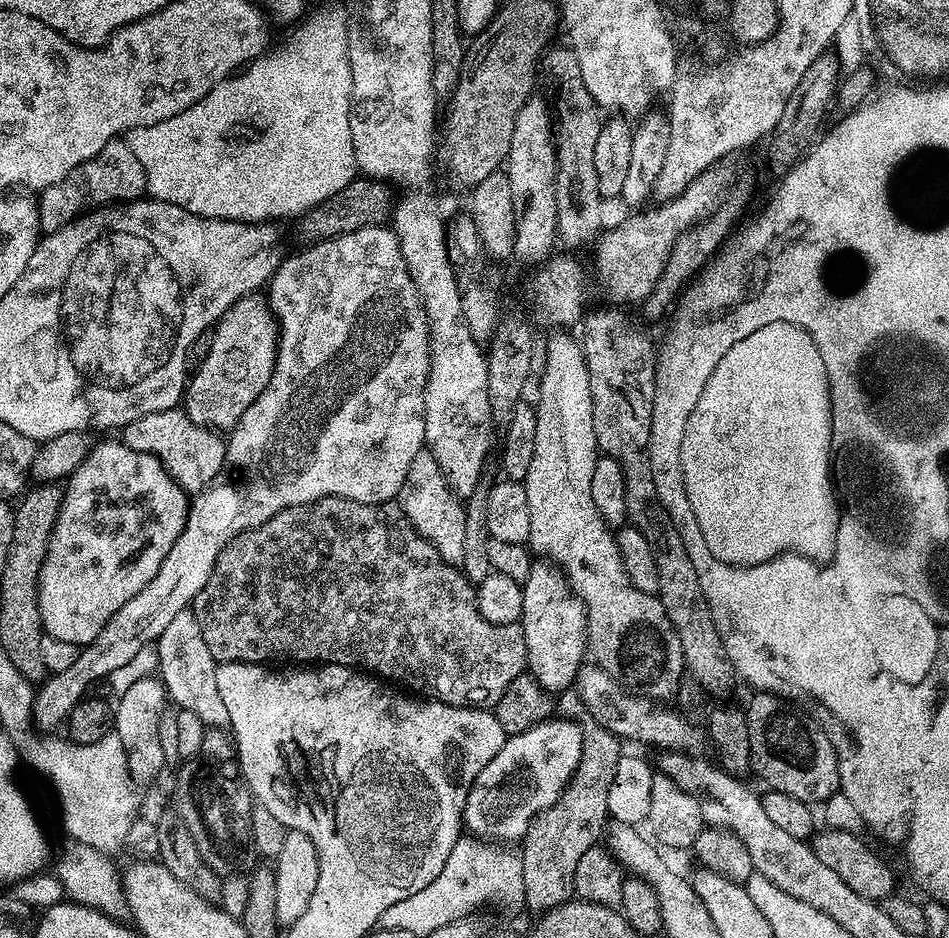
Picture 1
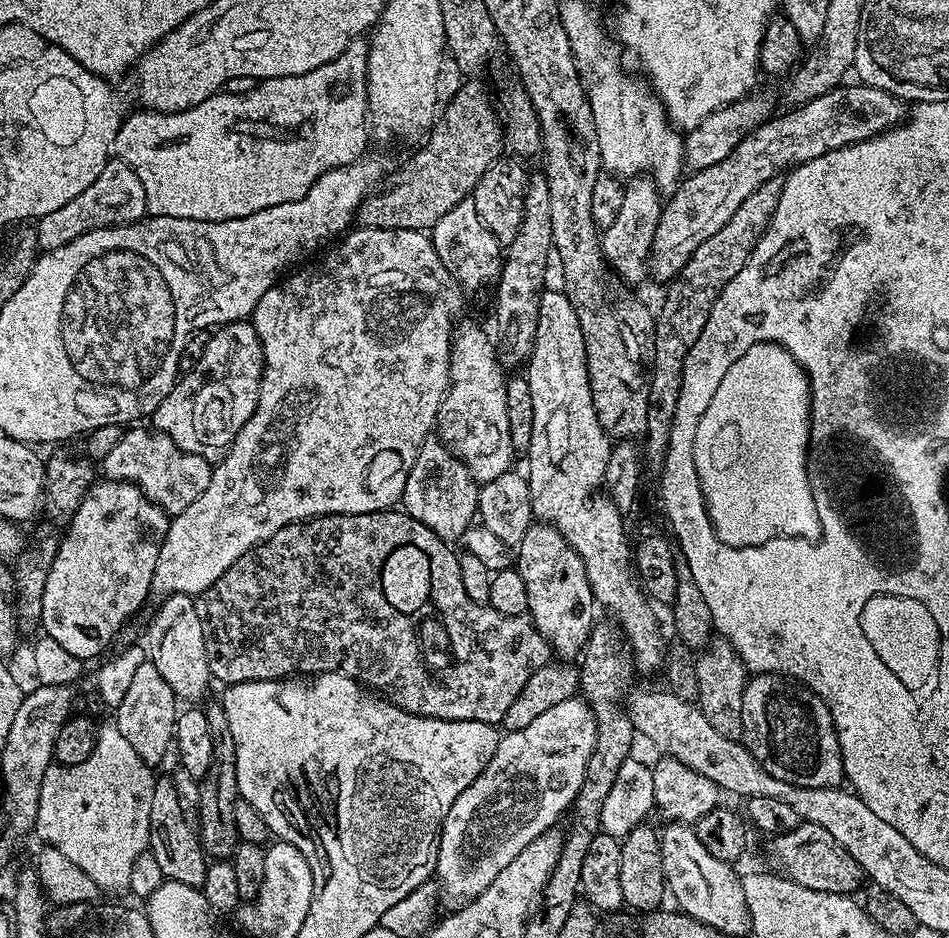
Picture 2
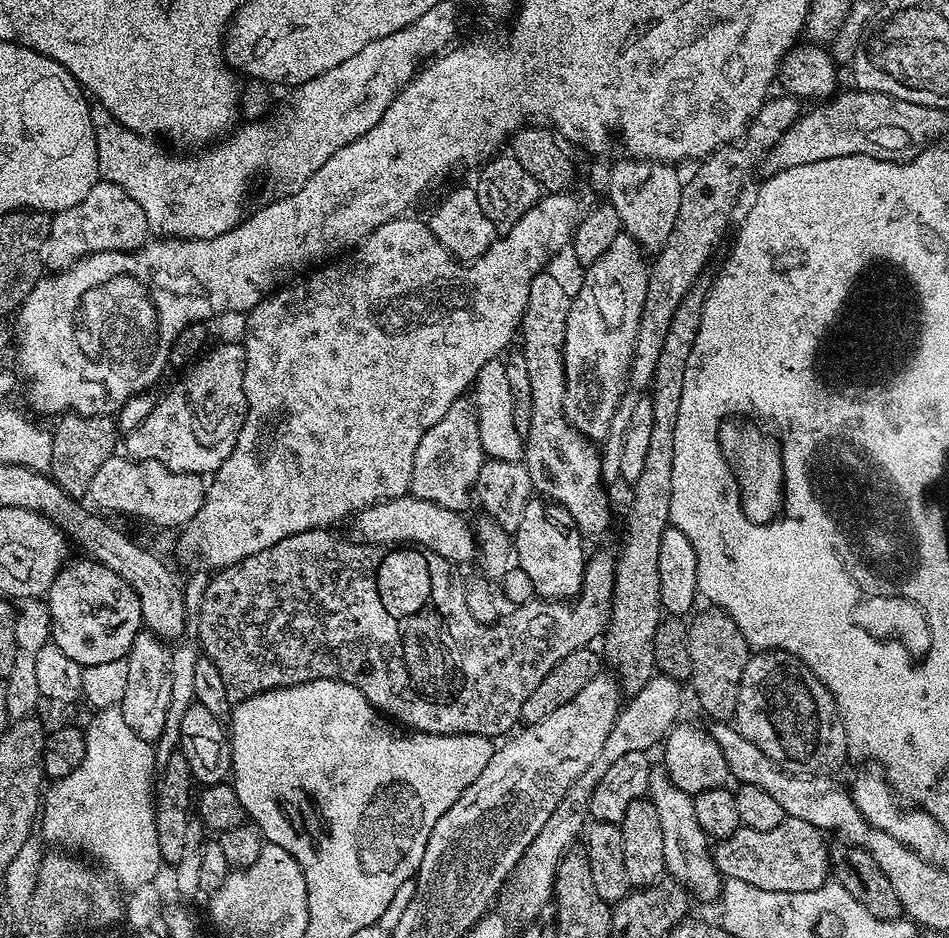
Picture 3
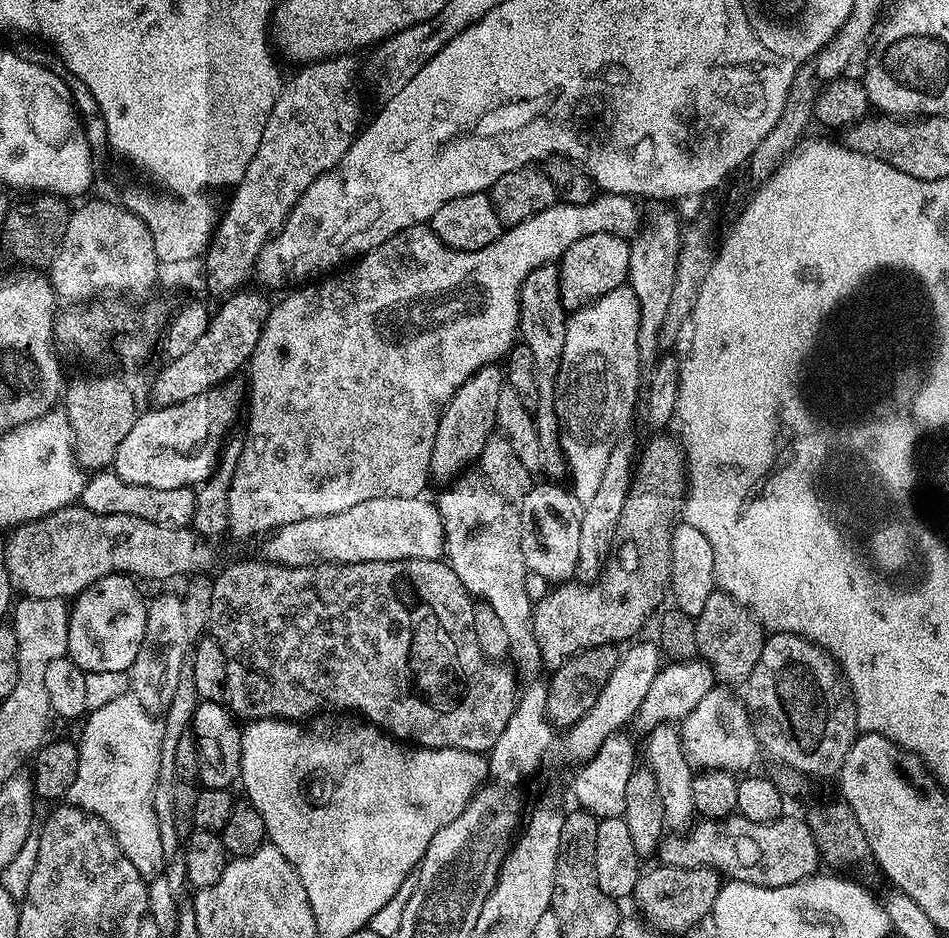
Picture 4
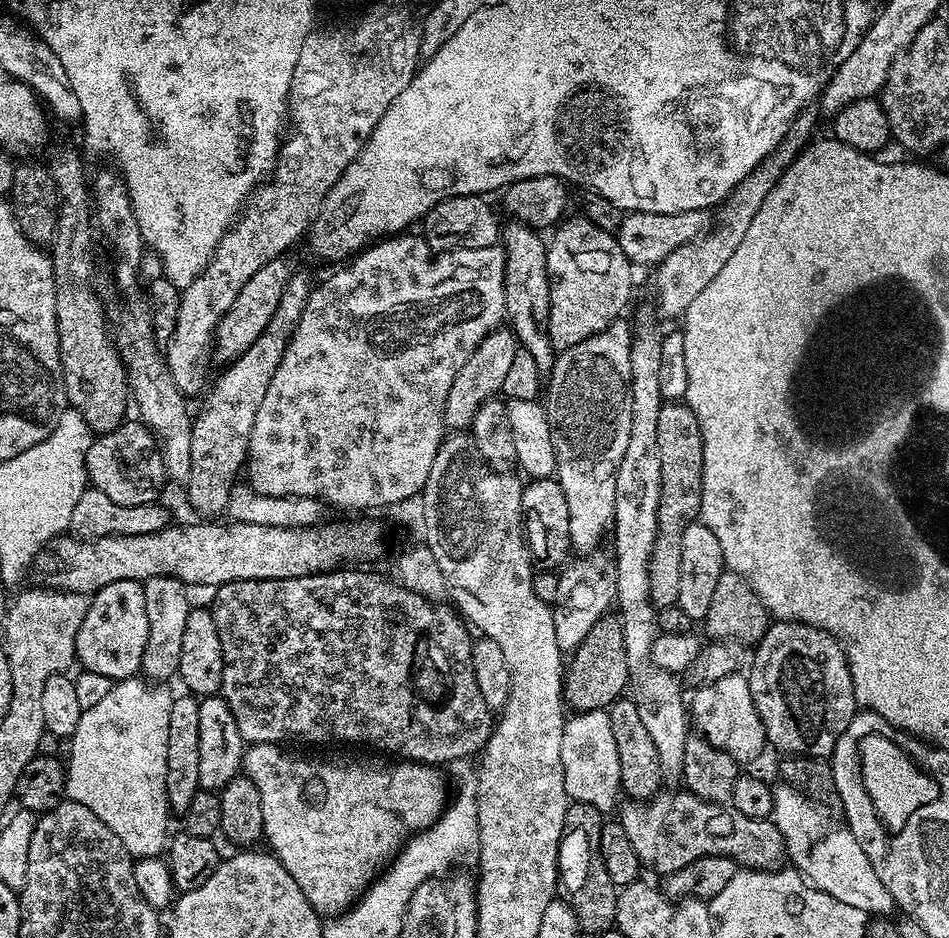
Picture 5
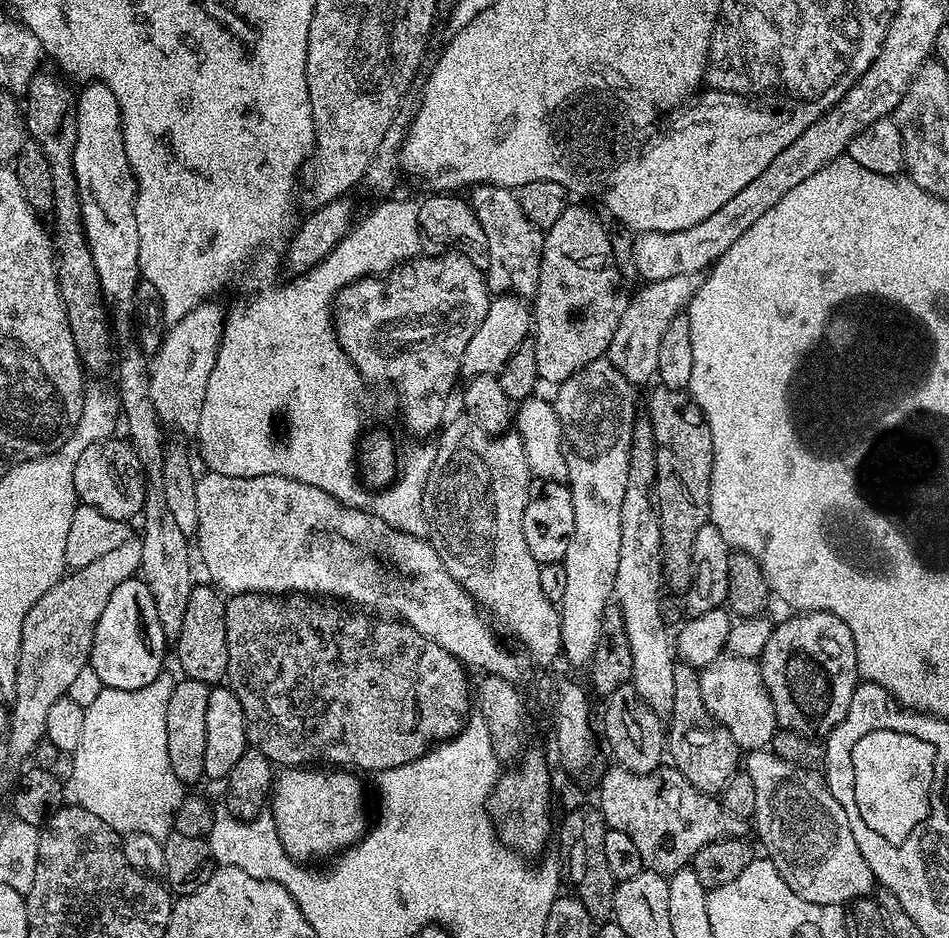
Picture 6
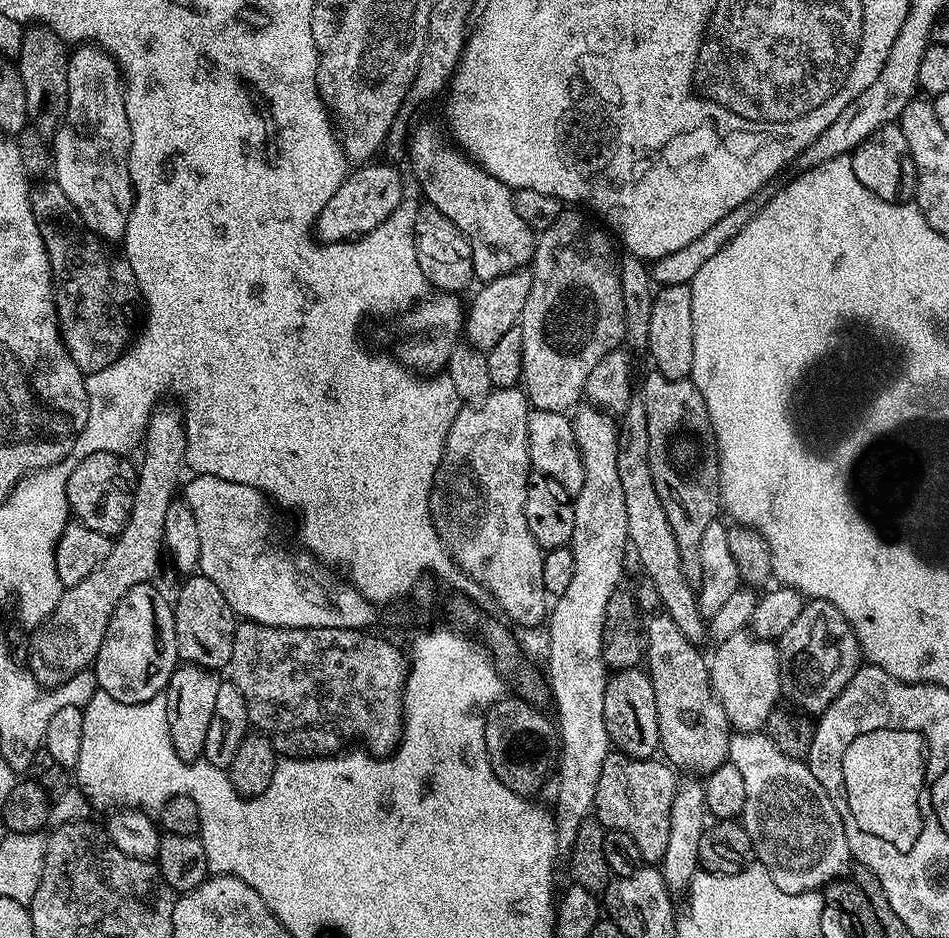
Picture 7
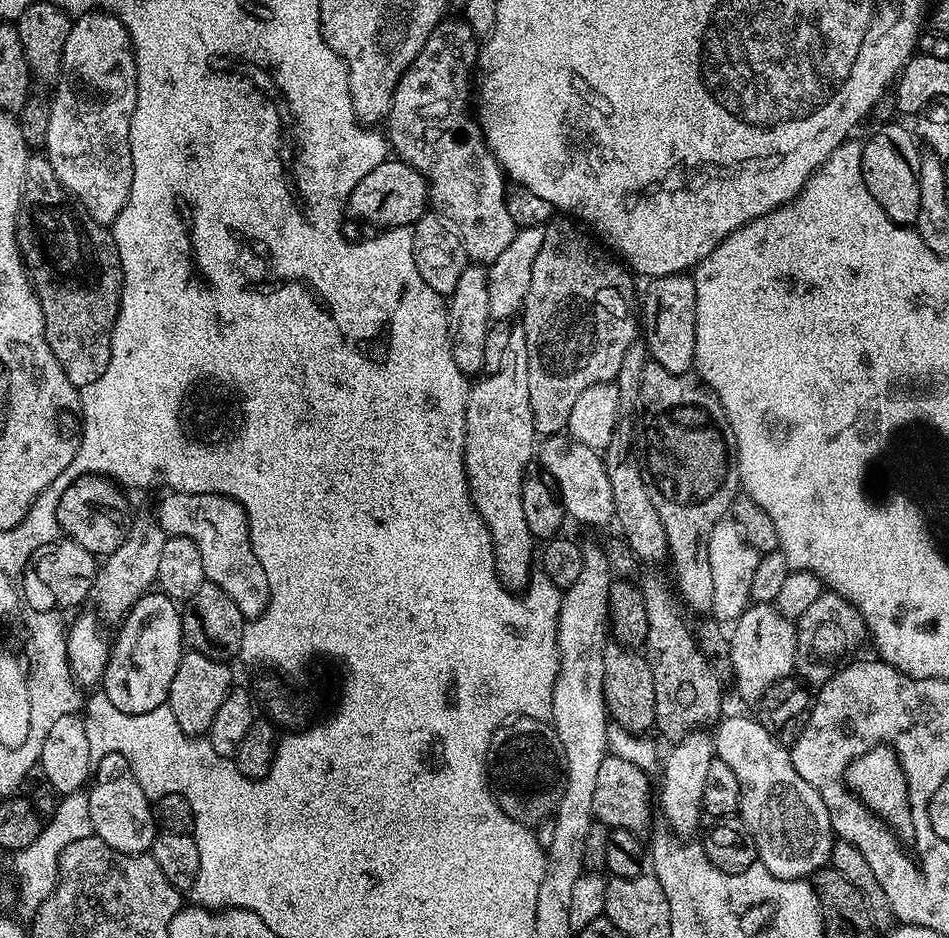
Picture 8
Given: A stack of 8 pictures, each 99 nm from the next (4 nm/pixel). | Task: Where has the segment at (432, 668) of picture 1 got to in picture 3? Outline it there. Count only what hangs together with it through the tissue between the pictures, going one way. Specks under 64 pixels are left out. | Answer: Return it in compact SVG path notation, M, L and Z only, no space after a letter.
M315 528L302 534L294 534L290 538L282 538L282 542L258 554L250 554L250 558L242 562L219 569L209 579L196 620L200 620L196 624L196 632L200 635L198 644L203 655L212 659L214 666L218 666L219 672L222 673L222 682L226 682L226 694L232 701L239 702L275 688L289 688L311 680L341 680L362 690L362 694L366 694L366 698L376 707L377 712L413 732L478 734L489 738L497 738L496 736L504 738L521 723L522 702L526 702L526 698L534 694L538 682L542 682L542 678L546 678L546 674L550 674L550 670L554 670L554 666L562 662L566 654L574 654L574 650L589 647L593 643L591 640L599 641L603 637L604 629L608 627L615 584L615 557L612 554L596 552L589 555L585 561L580 595L571 602L537 598L513 607L511 611L500 617L497 624L487 625L479 624L474 614L470 614L470 609L466 607L464 584L456 581L457 569L452 561L442 558L436 552L431 552L429 548L419 546L387 548L379 544L365 544L356 538L343 540L332 532L335 531L328 528Z

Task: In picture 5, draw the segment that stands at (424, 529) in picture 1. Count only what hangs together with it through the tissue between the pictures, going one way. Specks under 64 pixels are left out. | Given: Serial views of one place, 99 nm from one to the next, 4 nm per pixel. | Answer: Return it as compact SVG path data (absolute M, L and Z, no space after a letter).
M508 326L495 328L489 336L482 338L482 342L474 350L474 354L470 354L466 366L462 366L462 370L458 370L458 374L450 386L450 394L444 403L444 423L449 429L471 429L472 420L478 414L480 407L500 392L502 382L514 362L517 347L516 333Z

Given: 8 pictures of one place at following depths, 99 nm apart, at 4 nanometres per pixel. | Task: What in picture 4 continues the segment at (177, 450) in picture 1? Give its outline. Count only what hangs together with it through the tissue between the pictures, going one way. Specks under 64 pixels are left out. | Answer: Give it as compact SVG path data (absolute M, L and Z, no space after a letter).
M100 470L87 477L79 503L99 516L130 514L134 518L146 518L146 522L154 522L154 526L187 528L191 525L194 514L195 491L192 488L154 490L137 484L127 484L124 480L119 480L111 470Z

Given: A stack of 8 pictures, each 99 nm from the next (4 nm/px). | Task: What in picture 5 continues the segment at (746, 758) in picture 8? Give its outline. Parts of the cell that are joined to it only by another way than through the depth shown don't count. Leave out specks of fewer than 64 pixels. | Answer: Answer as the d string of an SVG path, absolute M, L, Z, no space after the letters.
M783 782L777 783L772 790L772 815L770 817L773 824L778 826L778 830L784 839L784 851L787 859L792 860L792 864L797 873L815 891L830 894L832 900L846 902L848 908L862 910L872 918L891 917L896 908L894 898L886 886L882 886L882 878L874 874L874 866L870 866L870 858L866 858L866 850L858 846L858 838L848 829L847 823L835 820L833 809L827 808L825 804L819 804L817 800L809 800L803 792L792 785Z

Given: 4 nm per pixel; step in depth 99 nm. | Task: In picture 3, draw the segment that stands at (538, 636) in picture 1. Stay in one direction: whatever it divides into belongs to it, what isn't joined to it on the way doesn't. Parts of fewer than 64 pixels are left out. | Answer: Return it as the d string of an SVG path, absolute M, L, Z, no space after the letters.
M534 498L522 514L520 529L514 534L514 560L534 582L537 597L564 600L580 595L583 586L586 551L582 535L572 515L554 500Z

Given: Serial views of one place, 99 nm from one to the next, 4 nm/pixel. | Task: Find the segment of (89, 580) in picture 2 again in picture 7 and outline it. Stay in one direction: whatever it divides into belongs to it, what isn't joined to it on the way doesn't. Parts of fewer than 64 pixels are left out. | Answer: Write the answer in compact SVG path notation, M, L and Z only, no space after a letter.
M149 582L134 586L118 602L110 618L110 626L106 626L106 638L102 638L102 646L94 661L97 689L110 694L110 698L123 704L150 702L150 698L161 695L168 687L172 671L178 667L178 646L174 634L172 604L169 597L167 600L154 585L155 583Z

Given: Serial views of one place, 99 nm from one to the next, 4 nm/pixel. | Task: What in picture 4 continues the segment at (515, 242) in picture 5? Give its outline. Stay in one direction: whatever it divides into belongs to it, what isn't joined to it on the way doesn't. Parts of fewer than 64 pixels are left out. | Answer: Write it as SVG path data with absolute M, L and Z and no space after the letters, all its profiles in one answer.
M555 263L543 264L522 282L520 290L520 319L518 321L518 336L523 343L530 346L530 354L534 354L536 371L540 377L536 382L536 395L543 402L534 408L538 446L540 447L540 468L545 477L560 478L564 476L566 465L564 452L560 449L560 430L556 427L556 412L551 401L554 380L552 375L558 370L562 358L562 346L566 342L566 309L560 301L560 270Z

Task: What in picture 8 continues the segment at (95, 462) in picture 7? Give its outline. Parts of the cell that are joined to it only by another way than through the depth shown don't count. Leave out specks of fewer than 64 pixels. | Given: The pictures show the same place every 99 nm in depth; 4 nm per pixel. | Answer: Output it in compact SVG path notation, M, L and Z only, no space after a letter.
M89 474L78 477L73 484L66 486L58 502L58 522L61 533L67 539L86 546L98 558L106 558L122 542L126 542L130 519L128 520L128 500L125 489L117 481L106 477Z

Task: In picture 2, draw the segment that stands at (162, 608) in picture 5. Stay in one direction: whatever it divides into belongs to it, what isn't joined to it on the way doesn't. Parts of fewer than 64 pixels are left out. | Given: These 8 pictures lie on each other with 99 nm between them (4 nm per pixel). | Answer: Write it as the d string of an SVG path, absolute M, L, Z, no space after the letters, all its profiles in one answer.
M151 662L144 663L134 673L131 685L127 687L126 698L114 710L114 727L122 730L122 738L134 746L138 758L142 758L149 766L157 766L164 760L174 744L176 717L178 715L178 698L166 686L166 678L158 674Z

